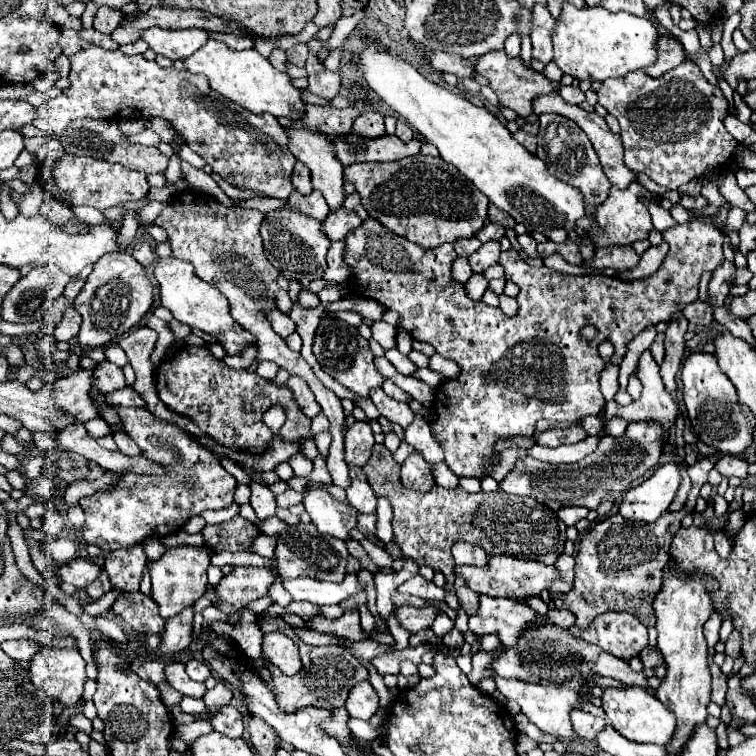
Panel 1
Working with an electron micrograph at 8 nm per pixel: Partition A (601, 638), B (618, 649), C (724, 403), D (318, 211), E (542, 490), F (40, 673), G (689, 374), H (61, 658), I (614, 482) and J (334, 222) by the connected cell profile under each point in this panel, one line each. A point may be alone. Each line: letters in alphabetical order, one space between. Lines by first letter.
A B
C G
D
E I
F H
J

